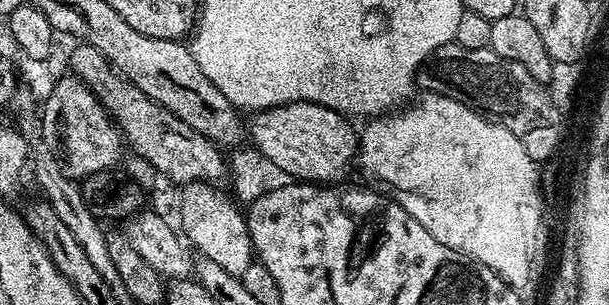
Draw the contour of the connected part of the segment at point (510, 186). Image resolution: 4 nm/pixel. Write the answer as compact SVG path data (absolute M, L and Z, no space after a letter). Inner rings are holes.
M430 92L424 93L422 96L424 98L416 106L408 105L398 112L391 112L386 116L375 116L368 121L371 123L359 134L357 166L363 169L363 174L369 181L376 182L376 184L371 184L378 187L380 191L386 192L394 201L399 202L401 208L405 208L405 212L409 212L409 216L413 216L413 220L417 220L417 224L421 224L421 228L425 228L425 232L429 232L429 236L433 236L433 240L441 240L441 244L445 244L445 248L453 248L467 258L472 258L474 262L488 266L496 274L501 275L510 286L524 288L523 286L527 286L531 282L531 269L535 266L535 253L539 250L539 229L543 226L540 167L529 156L521 139L513 136L513 132L509 132L504 126L498 126L497 123L489 121L477 111L470 110L468 106L449 96Z

